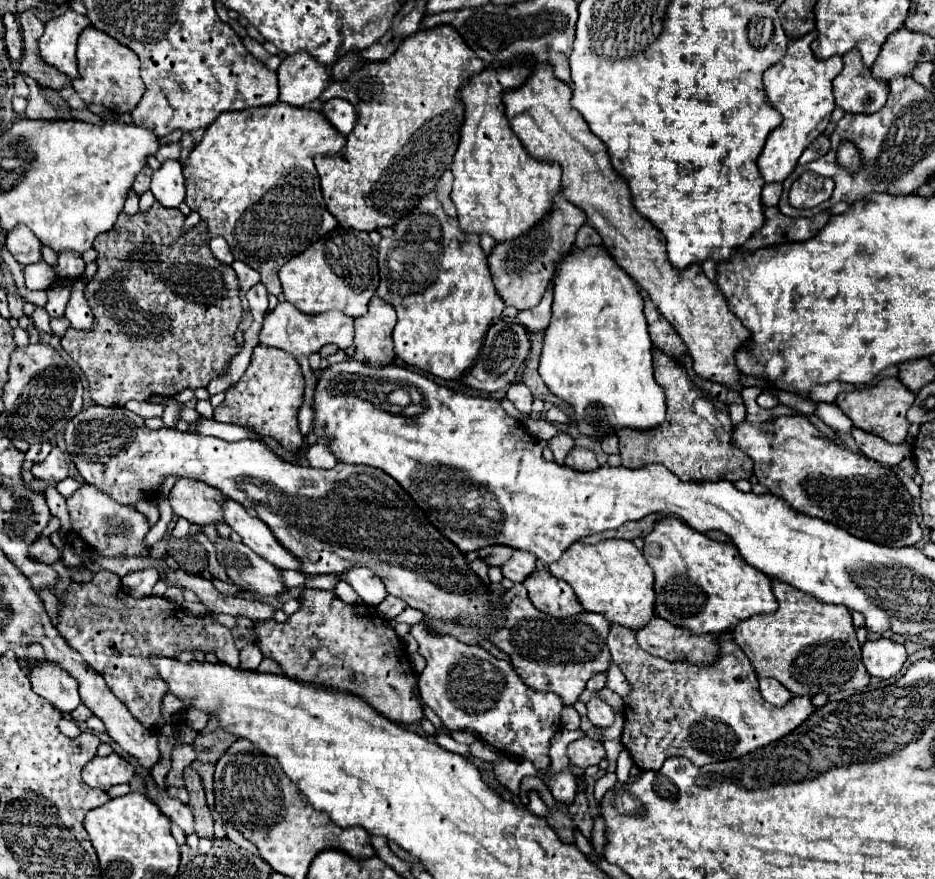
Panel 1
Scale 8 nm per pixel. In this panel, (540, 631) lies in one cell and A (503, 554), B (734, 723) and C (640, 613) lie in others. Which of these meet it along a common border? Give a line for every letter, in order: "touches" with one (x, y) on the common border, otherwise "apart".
A: apart
B: touches (607, 644)
C: touches (600, 613)

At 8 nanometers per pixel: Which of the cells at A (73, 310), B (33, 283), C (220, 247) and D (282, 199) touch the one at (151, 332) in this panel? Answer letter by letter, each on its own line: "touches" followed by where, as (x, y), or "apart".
A: touches (91, 311)
B: apart
C: touches (215, 256)
D: touches (206, 227)

